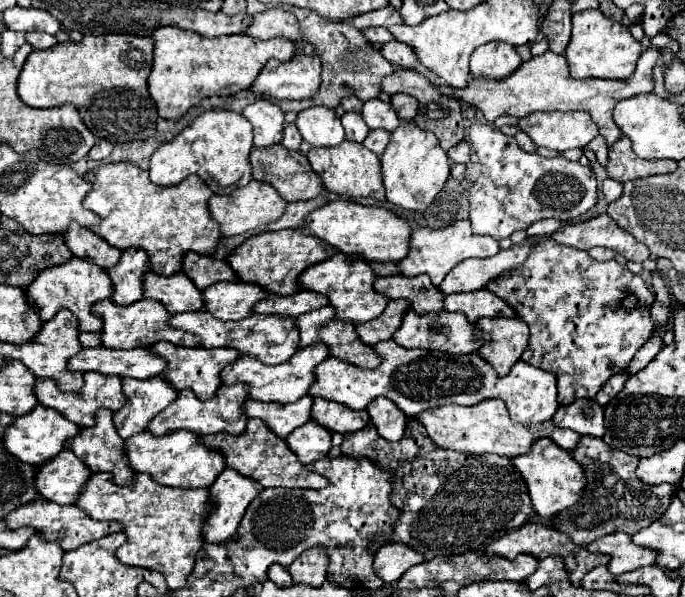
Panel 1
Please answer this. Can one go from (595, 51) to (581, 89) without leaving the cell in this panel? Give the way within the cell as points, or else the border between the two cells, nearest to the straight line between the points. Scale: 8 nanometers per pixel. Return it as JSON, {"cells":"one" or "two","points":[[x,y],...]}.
{"cells":"two","points":[[565,55],[570,75],[573,78],[602,78],[625,81],[629,80],[634,74],[637,62],[644,52]]}

